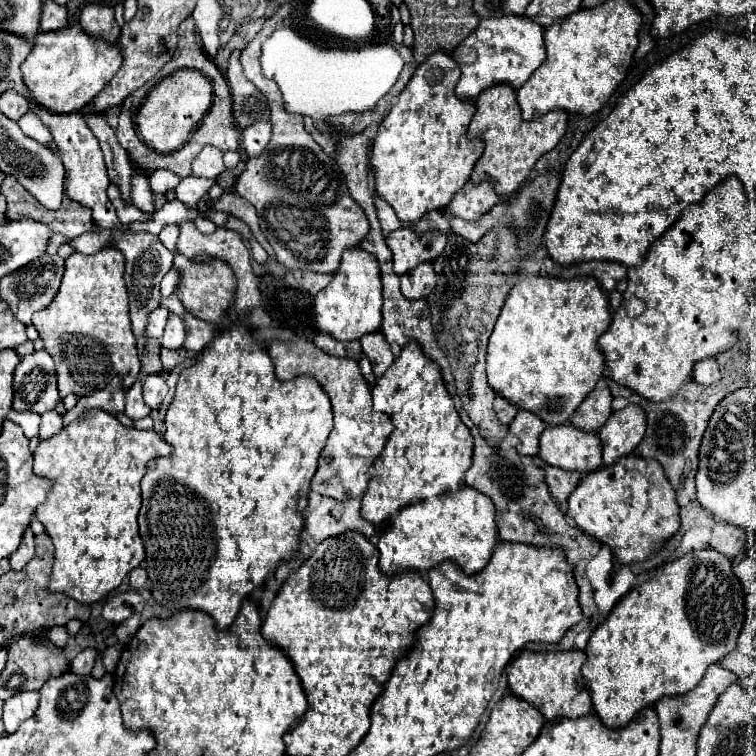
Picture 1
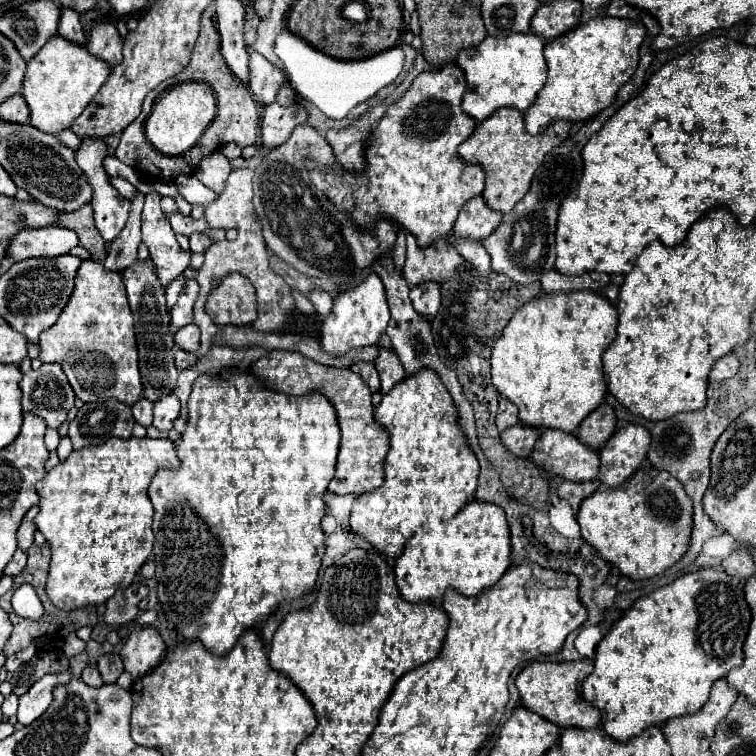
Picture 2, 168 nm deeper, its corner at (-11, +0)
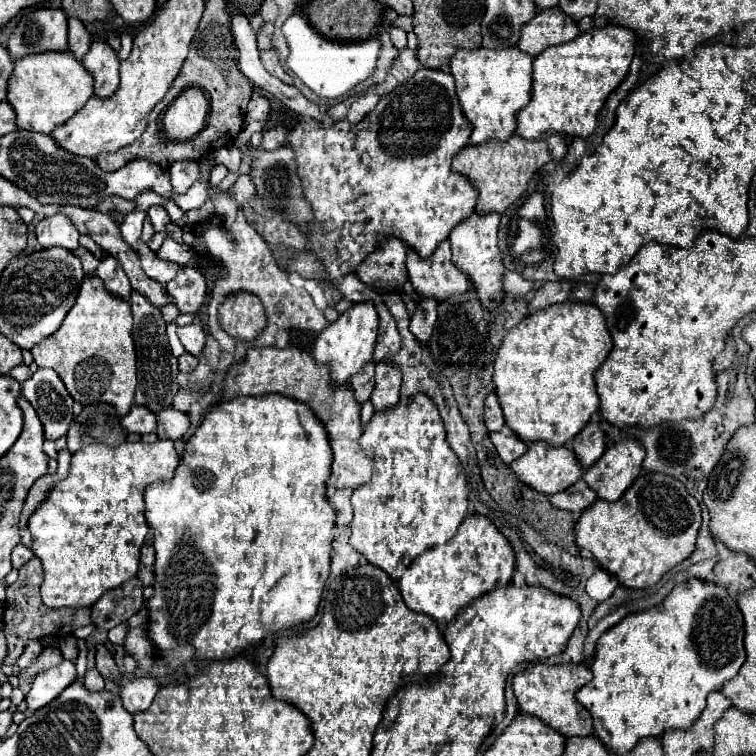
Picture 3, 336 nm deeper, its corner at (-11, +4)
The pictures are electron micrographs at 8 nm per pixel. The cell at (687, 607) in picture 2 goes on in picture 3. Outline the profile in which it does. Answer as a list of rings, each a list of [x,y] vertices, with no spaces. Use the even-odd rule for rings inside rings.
[[[689,579],[679,583],[659,607],[627,615],[599,637],[591,663],[593,679],[577,691],[575,699],[591,713],[595,735],[605,749],[627,755],[643,737],[661,737],[667,729],[689,729],[705,709],[707,695],[733,679],[743,663],[743,615],[735,599],[713,583]]]

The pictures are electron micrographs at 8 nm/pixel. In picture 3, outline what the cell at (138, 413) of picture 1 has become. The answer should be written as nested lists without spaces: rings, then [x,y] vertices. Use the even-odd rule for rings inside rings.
[[[133,405],[131,411],[125,417],[121,417],[121,427],[125,429],[125,433],[145,435],[145,433],[153,433],[155,431],[157,419],[149,409]]]

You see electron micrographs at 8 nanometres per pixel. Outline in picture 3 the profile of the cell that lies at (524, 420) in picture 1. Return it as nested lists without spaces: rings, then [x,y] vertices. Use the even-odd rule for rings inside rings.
[[[505,425],[499,431],[491,433],[489,437],[505,465],[509,465],[511,461],[515,461],[517,457],[521,457],[527,451],[527,445],[523,441],[519,441],[519,437],[515,437],[515,433],[511,433],[511,429],[507,429]]]

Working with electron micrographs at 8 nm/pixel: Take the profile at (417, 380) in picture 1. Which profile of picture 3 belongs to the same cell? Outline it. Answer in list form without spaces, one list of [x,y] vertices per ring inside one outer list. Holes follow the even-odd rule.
[[[423,393],[415,395],[415,401],[401,401],[395,409],[391,409],[391,413],[375,413],[359,443],[361,449],[373,457],[375,465],[371,481],[357,487],[351,495],[353,521],[349,545],[371,565],[383,569],[393,581],[397,581],[415,557],[419,557],[425,549],[449,541],[457,533],[469,505],[465,471],[447,443],[445,427],[437,407]]]

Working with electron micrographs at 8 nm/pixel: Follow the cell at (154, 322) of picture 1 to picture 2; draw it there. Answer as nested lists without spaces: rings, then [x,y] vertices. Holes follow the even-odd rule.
[[[189,281],[187,289],[179,295],[179,301],[173,305],[173,309],[171,309],[171,325],[175,329],[179,329],[179,327],[193,321],[193,303],[197,299],[197,291],[199,291],[197,281]]]

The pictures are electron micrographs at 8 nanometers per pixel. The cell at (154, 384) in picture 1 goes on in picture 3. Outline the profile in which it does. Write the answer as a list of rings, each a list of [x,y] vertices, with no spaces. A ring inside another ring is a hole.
[[[173,407],[163,409],[163,413],[157,413],[157,435],[159,439],[171,439],[179,441],[189,429],[189,417],[175,411]]]

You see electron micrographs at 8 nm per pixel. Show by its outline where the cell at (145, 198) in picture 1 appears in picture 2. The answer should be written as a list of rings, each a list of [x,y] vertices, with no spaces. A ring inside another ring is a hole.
[[[149,193],[143,207],[143,243],[147,245],[165,287],[189,267],[189,255],[181,251],[167,215],[161,211],[161,195]]]

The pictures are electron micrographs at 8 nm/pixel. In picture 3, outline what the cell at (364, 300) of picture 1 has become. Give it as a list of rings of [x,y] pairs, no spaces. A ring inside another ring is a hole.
[[[355,303],[351,309],[341,313],[341,317],[325,327],[315,341],[313,359],[317,365],[329,365],[329,383],[333,387],[349,385],[349,379],[369,361],[373,361],[373,349],[377,343],[377,327],[379,317],[375,307],[367,303]]]

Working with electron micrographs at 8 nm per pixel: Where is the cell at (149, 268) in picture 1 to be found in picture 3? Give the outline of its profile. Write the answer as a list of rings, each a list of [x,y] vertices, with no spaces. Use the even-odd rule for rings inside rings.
[[[133,293],[131,295],[131,313],[133,313],[133,341],[135,341],[135,351],[137,351],[137,393],[135,393],[135,405],[147,407],[153,413],[159,413],[161,409],[169,407],[173,397],[179,391],[179,369],[177,369],[177,357],[173,357],[167,331],[165,331],[165,321],[159,309],[155,309],[147,297]]]

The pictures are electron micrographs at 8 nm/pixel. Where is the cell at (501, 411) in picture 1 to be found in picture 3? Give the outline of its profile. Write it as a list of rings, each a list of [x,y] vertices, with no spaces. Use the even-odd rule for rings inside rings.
[[[489,393],[485,397],[485,409],[483,409],[483,417],[485,417],[485,427],[489,431],[499,431],[505,421],[503,421],[503,413],[501,413],[501,407],[497,403],[497,397],[495,393]]]

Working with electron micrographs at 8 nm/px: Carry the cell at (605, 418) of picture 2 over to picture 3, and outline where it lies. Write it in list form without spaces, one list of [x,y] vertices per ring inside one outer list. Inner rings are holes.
[[[589,423],[579,435],[569,441],[571,451],[577,455],[583,469],[591,467],[605,451],[605,435],[597,423]]]

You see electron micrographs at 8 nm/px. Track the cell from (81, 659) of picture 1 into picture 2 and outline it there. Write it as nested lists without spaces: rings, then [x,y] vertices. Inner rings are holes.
[[[89,663],[89,665],[83,669],[81,679],[83,679],[87,685],[91,685],[91,687],[101,687],[101,685],[103,685],[103,679],[101,679],[99,669],[97,669],[95,663]]]

